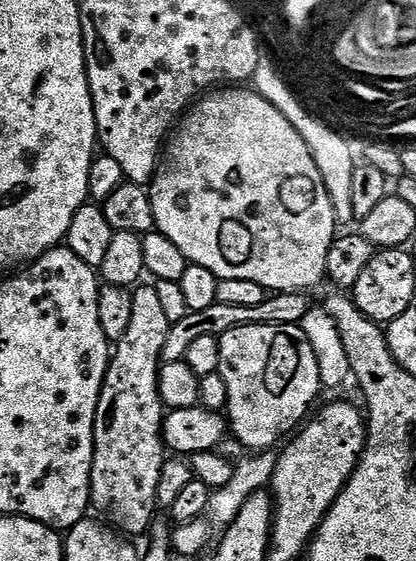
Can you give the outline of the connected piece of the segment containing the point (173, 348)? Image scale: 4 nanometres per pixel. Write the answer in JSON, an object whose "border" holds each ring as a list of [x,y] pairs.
{"border":[[[279,292],[271,295],[260,306],[224,306],[216,303],[208,306],[208,310],[199,312],[189,312],[180,322],[170,326],[168,342],[164,344],[162,358],[165,363],[180,362],[186,359],[188,349],[192,347],[192,342],[197,342],[199,338],[205,336],[216,336],[221,338],[228,334],[228,330],[236,330],[240,326],[276,326],[277,324],[297,324],[303,323],[302,319],[310,312],[309,295],[301,292]]]}

